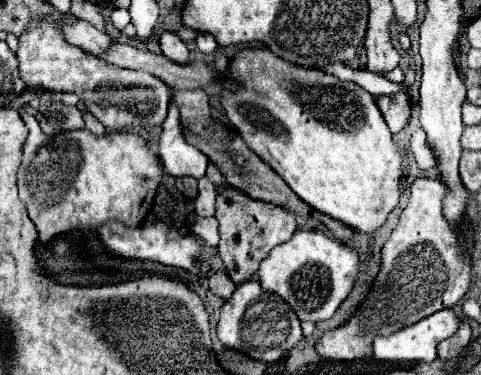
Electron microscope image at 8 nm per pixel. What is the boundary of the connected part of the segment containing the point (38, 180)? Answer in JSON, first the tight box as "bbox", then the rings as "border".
{"bbox":[17,108,163,244],"border":[[[25,108],[19,114],[29,128],[23,144],[23,162],[17,172],[19,200],[27,206],[41,244],[49,244],[67,230],[95,232],[95,228],[109,220],[117,220],[129,228],[143,224],[153,206],[163,168],[139,134],[107,132],[107,136],[93,136],[83,128],[47,136]]]}

